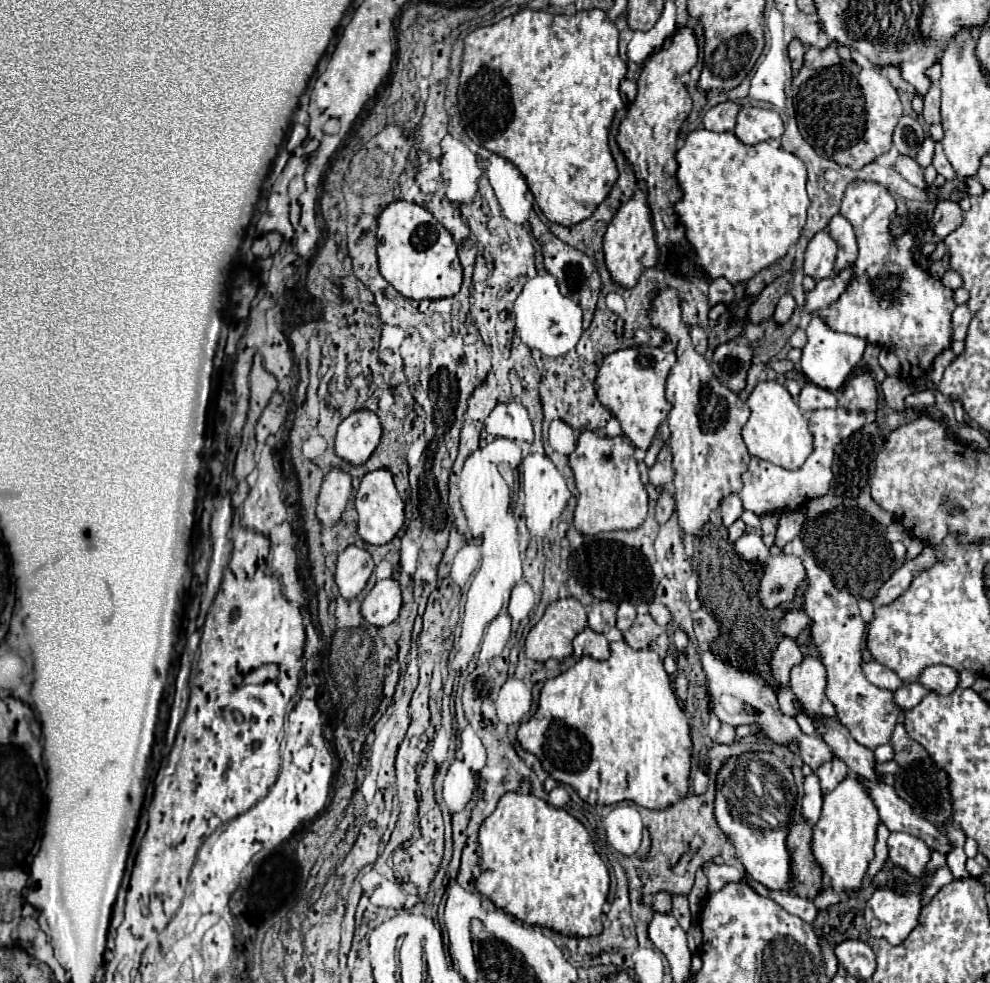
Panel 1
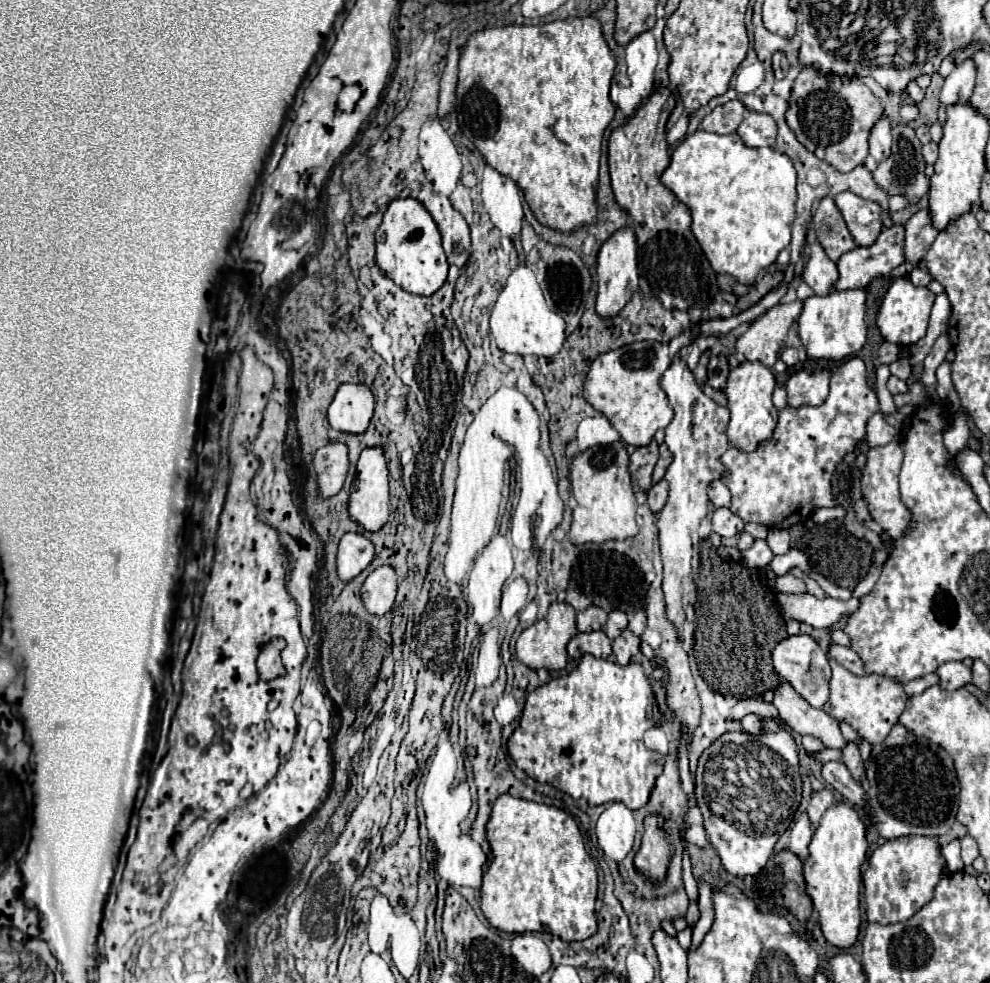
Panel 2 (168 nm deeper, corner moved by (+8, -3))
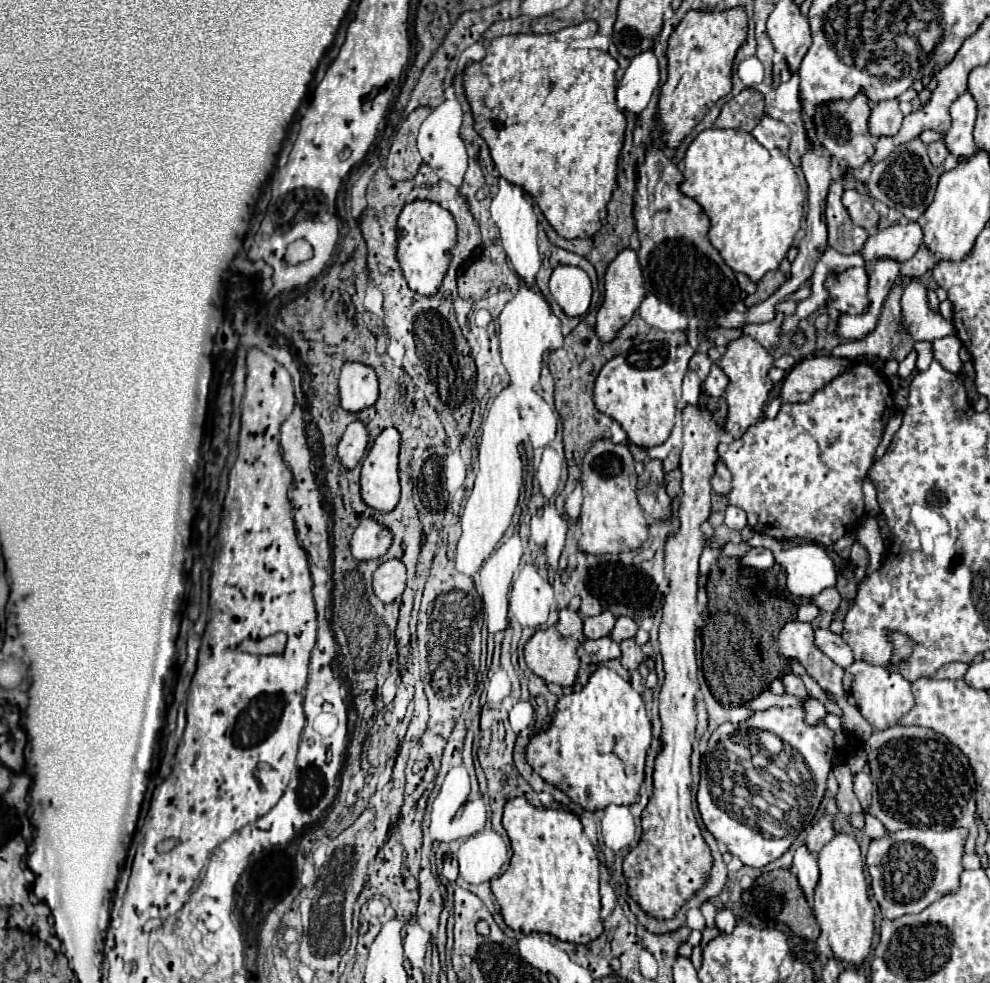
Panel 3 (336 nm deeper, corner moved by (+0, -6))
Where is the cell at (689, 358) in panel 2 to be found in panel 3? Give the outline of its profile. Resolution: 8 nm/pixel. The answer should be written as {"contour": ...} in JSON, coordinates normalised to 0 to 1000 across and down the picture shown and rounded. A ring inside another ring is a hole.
{"contour":[[[701,359],[699,361],[699,365],[697,365],[697,375],[699,377],[703,377],[705,379],[705,384],[711,388],[713,384],[715,384],[715,379],[717,379],[717,373],[719,373],[719,367],[715,365],[715,361],[713,359]]]}

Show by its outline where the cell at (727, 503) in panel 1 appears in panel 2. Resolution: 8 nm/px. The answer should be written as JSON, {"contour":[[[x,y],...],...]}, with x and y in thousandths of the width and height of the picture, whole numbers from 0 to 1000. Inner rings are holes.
{"contour":[[[723,488],[723,490],[717,492],[717,496],[715,496],[715,507],[717,507],[717,511],[719,511],[723,517],[735,517],[739,505],[737,505],[733,492],[727,490],[727,488]]]}

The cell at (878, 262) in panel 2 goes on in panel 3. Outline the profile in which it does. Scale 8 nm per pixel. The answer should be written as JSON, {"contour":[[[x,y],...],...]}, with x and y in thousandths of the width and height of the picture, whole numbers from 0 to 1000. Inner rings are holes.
{"contour":[[[905,227],[893,235],[879,239],[879,243],[871,253],[871,259],[875,266],[889,263],[891,259],[893,261],[899,259],[901,263],[913,268],[927,255],[929,249],[931,249],[929,227]]]}

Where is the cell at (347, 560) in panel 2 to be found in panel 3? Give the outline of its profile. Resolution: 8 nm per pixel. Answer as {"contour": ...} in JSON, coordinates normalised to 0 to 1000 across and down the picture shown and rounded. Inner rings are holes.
{"contour":[[[374,526],[374,528],[364,530],[362,538],[358,540],[354,558],[362,571],[370,571],[370,569],[380,569],[388,565],[394,552],[396,552],[394,538],[390,538],[386,532]]]}

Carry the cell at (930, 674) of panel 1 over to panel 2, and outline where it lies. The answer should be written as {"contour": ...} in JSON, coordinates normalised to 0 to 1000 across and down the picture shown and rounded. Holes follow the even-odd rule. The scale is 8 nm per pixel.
{"contour":[[[956,673],[947,678],[945,688],[949,690],[949,696],[947,696],[949,700],[966,702],[976,698],[982,692],[982,682],[976,680],[972,673]]]}

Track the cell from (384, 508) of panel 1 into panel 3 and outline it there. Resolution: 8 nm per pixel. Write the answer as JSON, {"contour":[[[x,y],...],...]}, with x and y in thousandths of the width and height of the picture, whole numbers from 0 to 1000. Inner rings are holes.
{"contour":[[[392,434],[380,445],[366,469],[366,508],[382,520],[396,520],[404,508],[402,459],[404,440]]]}

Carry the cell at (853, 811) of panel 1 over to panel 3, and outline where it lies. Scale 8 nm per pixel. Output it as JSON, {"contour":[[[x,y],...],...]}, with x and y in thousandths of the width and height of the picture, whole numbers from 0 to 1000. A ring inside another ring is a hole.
{"contour":[[[844,849],[828,868],[828,898],[822,906],[822,933],[828,947],[834,949],[842,972],[863,984],[871,982],[879,969],[883,953],[883,925],[877,913],[877,898],[873,892],[873,878],[869,860],[859,849]]]}

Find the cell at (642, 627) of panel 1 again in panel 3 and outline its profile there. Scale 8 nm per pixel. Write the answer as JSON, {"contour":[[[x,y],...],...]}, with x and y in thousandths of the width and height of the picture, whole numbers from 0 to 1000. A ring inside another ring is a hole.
{"contour":[[[630,650],[626,654],[626,660],[628,660],[628,666],[626,666],[628,679],[634,681],[634,683],[640,683],[648,674],[648,670],[651,670],[648,660],[642,656],[640,650]]]}

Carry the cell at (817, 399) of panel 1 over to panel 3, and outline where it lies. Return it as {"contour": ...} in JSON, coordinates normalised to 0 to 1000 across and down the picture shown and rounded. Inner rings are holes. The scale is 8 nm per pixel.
{"contour":[[[820,363],[804,369],[792,384],[788,406],[790,410],[810,410],[818,402],[838,390],[844,381],[853,377],[853,367],[844,363]]]}

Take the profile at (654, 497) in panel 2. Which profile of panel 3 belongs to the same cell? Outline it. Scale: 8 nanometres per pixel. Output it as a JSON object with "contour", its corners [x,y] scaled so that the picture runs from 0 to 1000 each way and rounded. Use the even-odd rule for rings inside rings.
{"contour":[[[681,477],[673,483],[673,499],[677,506],[683,506],[687,502],[687,491],[689,491],[689,479]]]}

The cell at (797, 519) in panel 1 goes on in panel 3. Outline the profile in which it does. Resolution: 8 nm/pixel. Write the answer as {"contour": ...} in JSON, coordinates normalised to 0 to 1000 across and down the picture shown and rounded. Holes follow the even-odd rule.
{"contour":[[[762,556],[747,567],[747,575],[762,577],[762,579],[780,579],[782,573],[784,573],[782,563],[774,556]]]}

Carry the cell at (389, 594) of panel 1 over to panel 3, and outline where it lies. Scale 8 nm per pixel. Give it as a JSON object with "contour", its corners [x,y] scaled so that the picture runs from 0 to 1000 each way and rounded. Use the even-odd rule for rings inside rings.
{"contour":[[[404,569],[388,571],[378,583],[378,603],[384,611],[396,613],[400,611],[410,599],[410,577]]]}

